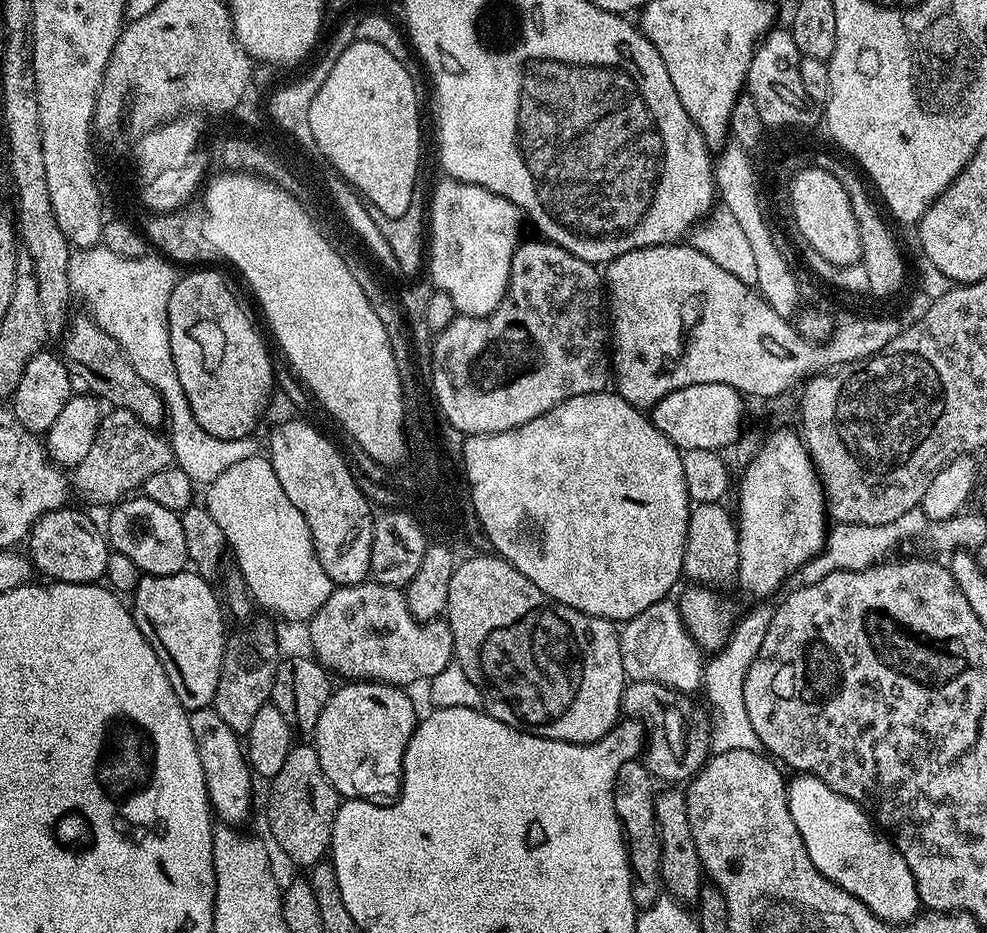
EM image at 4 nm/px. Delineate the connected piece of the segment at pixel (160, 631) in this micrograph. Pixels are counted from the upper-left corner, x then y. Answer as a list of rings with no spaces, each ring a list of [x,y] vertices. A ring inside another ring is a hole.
[[[192,570],[175,572],[174,574],[170,574],[169,576],[150,576],[150,575],[144,574],[144,575],[141,575],[140,581],[138,582],[138,586],[136,587],[135,592],[131,593],[131,596],[130,596],[130,611],[131,611],[132,617],[134,618],[134,622],[138,626],[138,630],[142,630],[142,634],[146,638],[146,642],[150,642],[150,646],[154,646],[154,654],[158,654],[158,662],[162,662],[162,670],[166,670],[166,678],[170,678],[170,686],[174,686],[174,694],[178,694],[178,702],[182,702],[182,706],[189,710],[195,710],[198,708],[207,708],[209,707],[209,705],[211,705],[212,699],[214,698],[214,694],[218,690],[218,682],[220,681],[220,667],[224,665],[224,658],[226,655],[226,649],[224,649],[224,616],[225,616],[225,613],[222,611],[221,601],[218,599],[218,596],[217,596],[218,601],[216,601],[216,596],[214,593],[212,593],[212,588],[208,584],[211,584],[211,583],[209,583],[209,581],[205,579],[205,577],[197,574],[195,571],[192,571]]]

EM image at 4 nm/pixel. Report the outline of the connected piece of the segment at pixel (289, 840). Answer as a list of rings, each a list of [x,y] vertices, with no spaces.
[[[308,742],[297,743],[286,754],[282,770],[271,777],[272,793],[268,796],[268,828],[276,844],[304,870],[325,859],[332,835],[336,832],[336,815],[342,812],[342,797],[326,778],[315,747]]]

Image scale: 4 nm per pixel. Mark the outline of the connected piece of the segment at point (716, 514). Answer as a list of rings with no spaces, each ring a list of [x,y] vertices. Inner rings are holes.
[[[723,503],[692,504],[688,514],[688,533],[684,551],[683,575],[700,586],[720,586],[737,579],[740,571],[738,542],[740,529],[737,521],[724,509]]]

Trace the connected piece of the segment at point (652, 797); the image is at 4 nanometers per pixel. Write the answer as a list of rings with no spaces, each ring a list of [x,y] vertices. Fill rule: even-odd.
[[[639,759],[622,762],[612,781],[612,811],[624,829],[624,838],[628,846],[628,865],[632,867],[632,897],[640,910],[655,904],[662,896],[660,836],[655,818],[658,788],[655,786],[657,787],[647,763]]]

